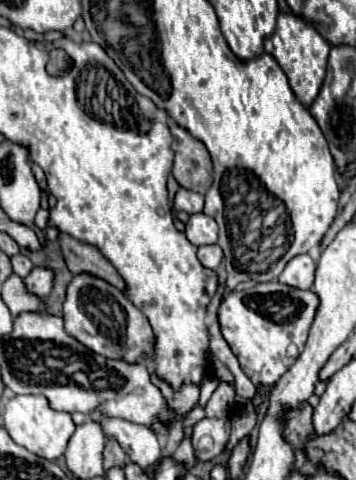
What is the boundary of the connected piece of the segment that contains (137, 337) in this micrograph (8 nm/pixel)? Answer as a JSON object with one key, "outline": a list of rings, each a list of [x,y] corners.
{"outline":[[[76,274],[66,288],[66,300],[62,306],[66,332],[92,352],[126,362],[140,362],[152,354],[154,334],[148,320],[122,290],[104,282],[102,278],[92,274]]]}

